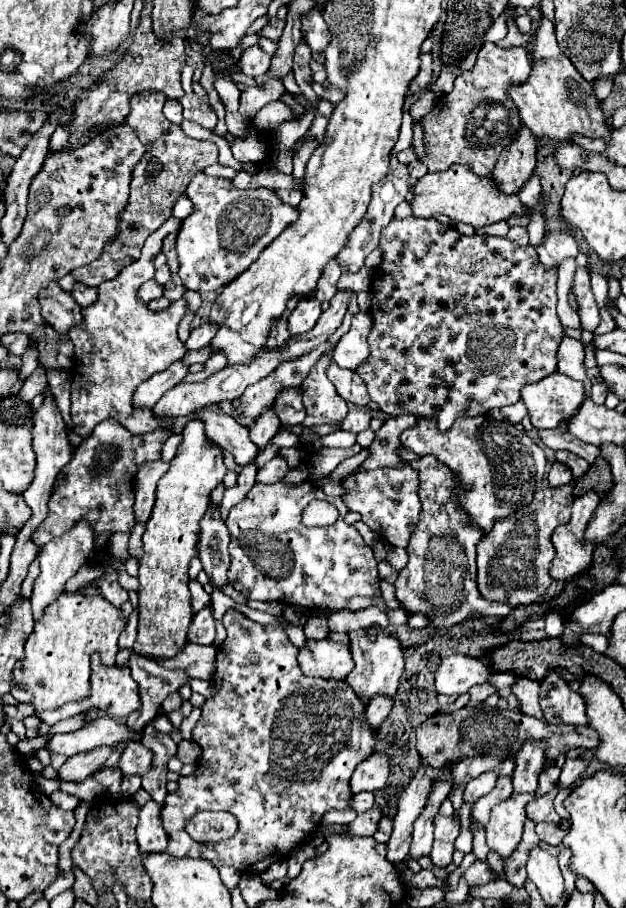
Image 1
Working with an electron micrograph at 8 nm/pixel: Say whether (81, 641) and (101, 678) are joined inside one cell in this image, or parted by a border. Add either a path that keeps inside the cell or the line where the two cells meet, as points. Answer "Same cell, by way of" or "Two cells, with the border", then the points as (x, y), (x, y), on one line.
Two cells, with the border (70, 703), (83, 702), (90, 694), (91, 656), (93, 654), (99, 655), (101, 664), (104, 667), (115, 666)

